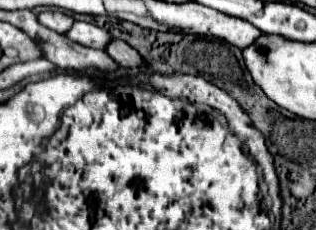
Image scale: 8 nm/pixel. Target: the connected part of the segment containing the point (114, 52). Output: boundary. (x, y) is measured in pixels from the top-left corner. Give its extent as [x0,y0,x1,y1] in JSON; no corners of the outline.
[105,39,143,67]

